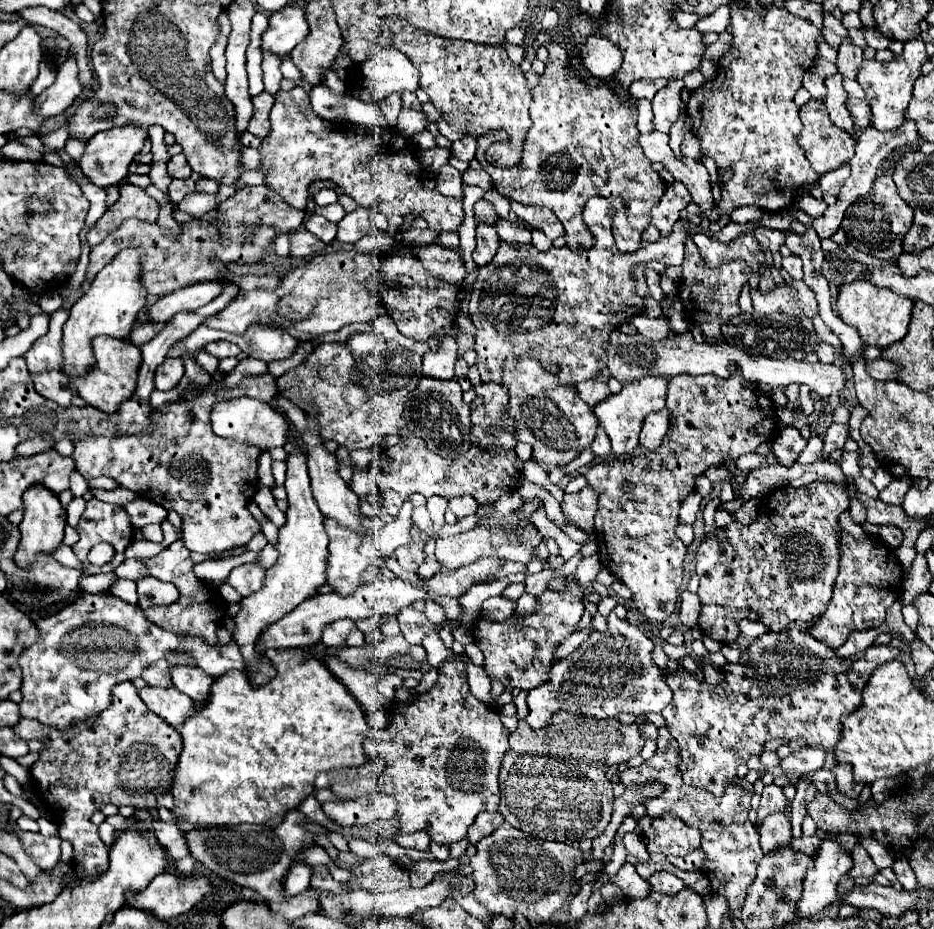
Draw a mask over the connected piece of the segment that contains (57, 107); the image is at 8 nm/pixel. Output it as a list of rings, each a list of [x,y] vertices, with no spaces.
[[[71,51],[67,61],[57,69],[55,83],[37,97],[37,111],[45,117],[61,115],[81,95],[81,91],[83,87],[79,81],[79,69],[75,53]]]

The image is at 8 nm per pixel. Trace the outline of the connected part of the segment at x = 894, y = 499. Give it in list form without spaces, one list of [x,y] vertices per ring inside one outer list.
[[[893,479],[889,483],[889,487],[885,487],[879,493],[879,499],[883,503],[889,503],[889,505],[903,505],[903,497],[909,491],[909,487],[911,487],[911,481],[909,479]]]

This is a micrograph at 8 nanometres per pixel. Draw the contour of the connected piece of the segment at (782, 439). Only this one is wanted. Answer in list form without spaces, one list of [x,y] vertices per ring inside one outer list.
[[[783,427],[777,431],[777,435],[773,439],[773,455],[779,459],[781,465],[791,467],[795,463],[797,455],[805,449],[805,445],[807,445],[807,439],[803,439],[799,429]]]

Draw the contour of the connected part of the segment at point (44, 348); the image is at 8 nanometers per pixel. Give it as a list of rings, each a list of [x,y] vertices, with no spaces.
[[[59,307],[49,321],[49,331],[39,337],[33,347],[25,353],[27,371],[31,375],[39,375],[41,371],[57,371],[63,365],[63,341],[61,341],[61,327],[67,321],[69,309]]]

